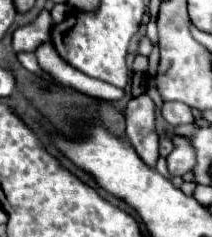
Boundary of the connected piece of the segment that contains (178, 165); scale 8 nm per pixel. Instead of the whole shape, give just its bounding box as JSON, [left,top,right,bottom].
[168,136,196,176]

